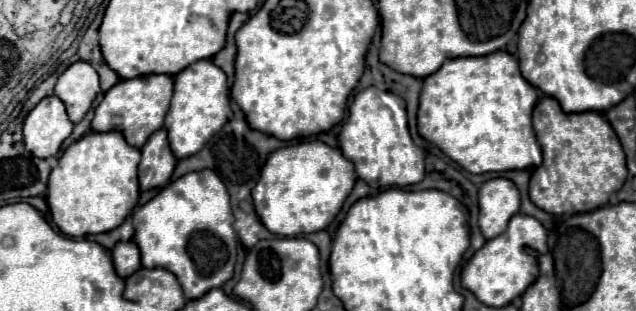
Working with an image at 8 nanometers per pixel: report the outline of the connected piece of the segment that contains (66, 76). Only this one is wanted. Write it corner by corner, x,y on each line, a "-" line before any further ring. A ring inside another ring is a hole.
88,62
72,64
56,82
54,94
64,102
68,118
72,124
80,122
90,110
96,94
100,92
100,82
96,70

